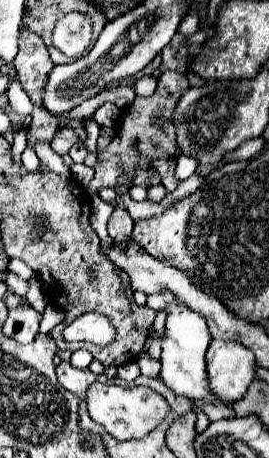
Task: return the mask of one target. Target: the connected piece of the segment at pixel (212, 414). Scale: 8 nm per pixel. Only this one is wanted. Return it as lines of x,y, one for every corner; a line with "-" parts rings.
194,403
194,407
200,407
210,421
218,421
218,419
226,419
226,417
234,417
234,411
228,405
210,405
210,403

